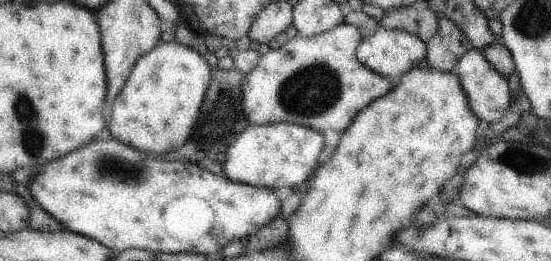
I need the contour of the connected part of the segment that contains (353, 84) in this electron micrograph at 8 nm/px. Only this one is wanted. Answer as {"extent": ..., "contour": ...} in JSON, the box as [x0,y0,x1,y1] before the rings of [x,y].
{"extent":[239,23,401,133],"contour":[[[343,23],[334,30],[310,38],[297,32],[293,39],[279,49],[270,49],[268,53],[260,56],[257,67],[239,83],[242,91],[242,110],[246,115],[248,125],[290,123],[313,128],[319,133],[347,131],[360,111],[376,99],[385,97],[401,83],[401,78],[394,80],[391,77],[383,77],[359,61],[357,46],[361,40],[361,33],[357,27]]]}

